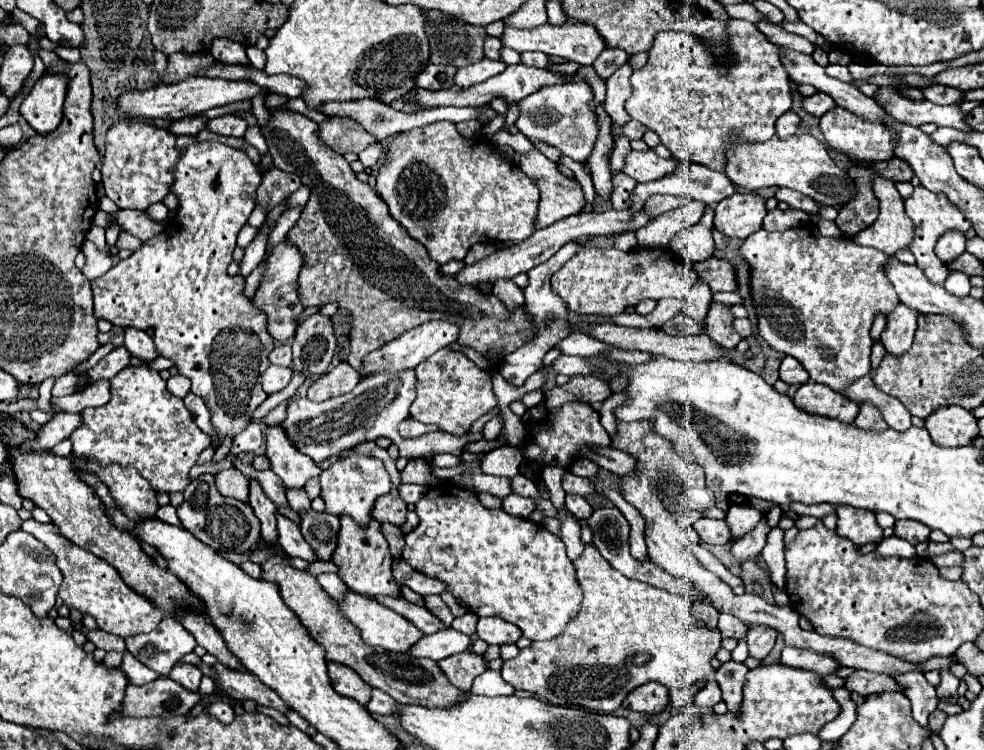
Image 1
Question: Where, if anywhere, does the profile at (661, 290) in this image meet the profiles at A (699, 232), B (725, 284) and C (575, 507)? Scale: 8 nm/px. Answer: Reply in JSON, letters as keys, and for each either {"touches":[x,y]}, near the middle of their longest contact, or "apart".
{"A":{"touches":[681,256]},"B":{"touches":[695,271]},"C":"apart"}

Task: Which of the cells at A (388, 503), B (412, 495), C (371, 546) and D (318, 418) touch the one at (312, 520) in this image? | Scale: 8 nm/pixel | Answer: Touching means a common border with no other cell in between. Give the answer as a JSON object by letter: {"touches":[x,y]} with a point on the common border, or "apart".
{"A":"apart","B":"apart","C":{"touches":[337,538]},"D":"apart"}

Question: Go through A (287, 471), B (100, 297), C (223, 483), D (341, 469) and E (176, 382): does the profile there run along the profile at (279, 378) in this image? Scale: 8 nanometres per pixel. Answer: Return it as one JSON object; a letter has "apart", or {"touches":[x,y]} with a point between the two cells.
{"A":"apart","B":{"touches":[261,382]},"C":"apart","D":"apart","E":"apart"}

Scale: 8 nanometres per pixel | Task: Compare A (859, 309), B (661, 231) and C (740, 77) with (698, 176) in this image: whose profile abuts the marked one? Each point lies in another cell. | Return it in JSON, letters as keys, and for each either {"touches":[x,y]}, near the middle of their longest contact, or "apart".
{"A":"apart","B":{"touches":[699,201]},"C":{"touches":[702,165]}}

